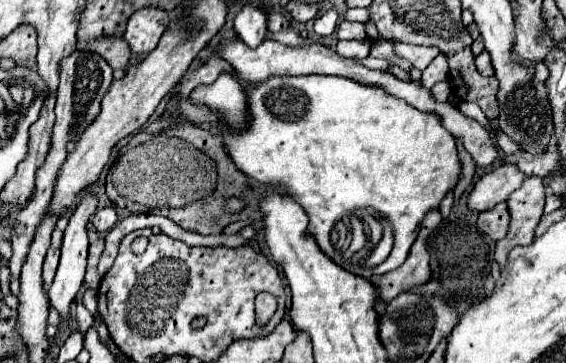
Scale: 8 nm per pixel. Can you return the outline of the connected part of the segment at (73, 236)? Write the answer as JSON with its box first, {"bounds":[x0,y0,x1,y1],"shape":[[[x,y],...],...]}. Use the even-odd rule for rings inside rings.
{"bounds":[49,190,97,330],"shape":[[[85,190],[81,196],[81,202],[77,204],[77,208],[73,210],[69,224],[63,232],[63,246],[61,246],[61,260],[59,260],[59,268],[53,280],[53,286],[49,288],[49,300],[53,304],[53,308],[57,308],[57,312],[61,314],[61,328],[69,330],[69,322],[67,322],[67,312],[69,312],[69,304],[73,302],[75,294],[79,292],[81,284],[83,284],[83,276],[85,276],[85,264],[87,264],[87,248],[89,248],[89,240],[87,240],[87,222],[91,220],[91,216],[97,210],[97,194],[93,190]]]}

